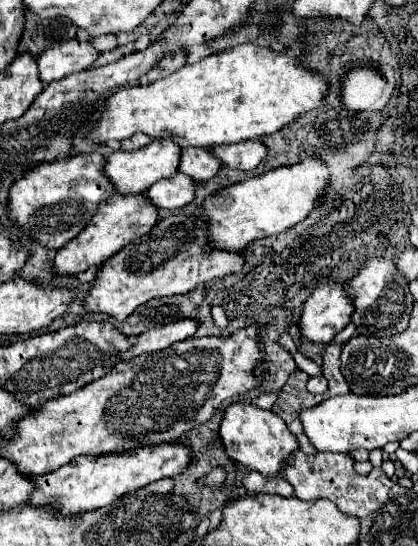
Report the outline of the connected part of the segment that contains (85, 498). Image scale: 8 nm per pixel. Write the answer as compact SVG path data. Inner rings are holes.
M159 443L151 447L139 447L129 449L127 453L111 453L103 457L75 457L69 465L45 473L35 475L35 497L31 499L31 505L55 505L61 509L61 513L83 513L91 509L99 509L103 505L113 503L117 497L137 491L157 479L163 477L175 477L183 473L193 463L191 447L183 443Z

